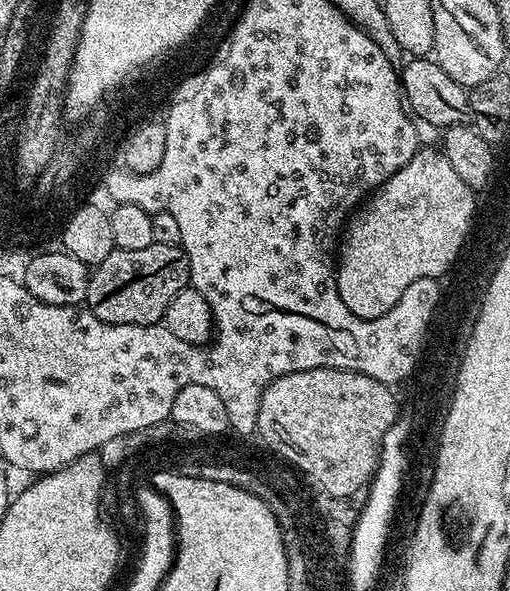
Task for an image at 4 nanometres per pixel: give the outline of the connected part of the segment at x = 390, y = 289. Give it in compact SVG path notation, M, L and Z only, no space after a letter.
M417 147L416 152L410 158L410 162L406 162L406 166L402 166L385 184L380 185L375 192L371 193L359 205L355 215L347 221L346 231L343 233L342 243L338 248L338 267L336 269L338 294L342 298L342 302L346 302L346 310L350 310L363 320L378 320L387 317L395 309L398 298L402 298L402 294L406 294L406 290L410 286L414 286L414 282L418 282L422 278L434 280L443 277L443 272L459 258L460 251L464 248L464 239L467 238L468 231L472 228L472 215L476 212L476 196L477 193L474 189L466 186L466 182L462 182L462 178L458 178L458 173L455 172L454 166L450 166L450 162L445 158L443 151L439 147Z

